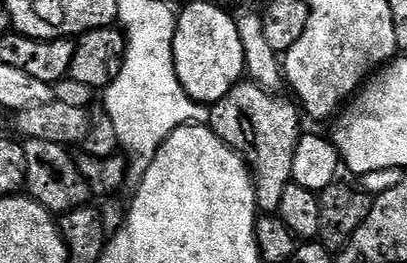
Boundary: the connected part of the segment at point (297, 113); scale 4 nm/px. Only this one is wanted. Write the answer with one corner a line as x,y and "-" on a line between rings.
244,79
221,101
209,108
208,128
235,153
239,153
252,170
256,207
260,213
276,213
282,203
282,194
286,187
292,184
294,151
302,136
302,113
291,100
289,101
284,95
267,93
255,82

